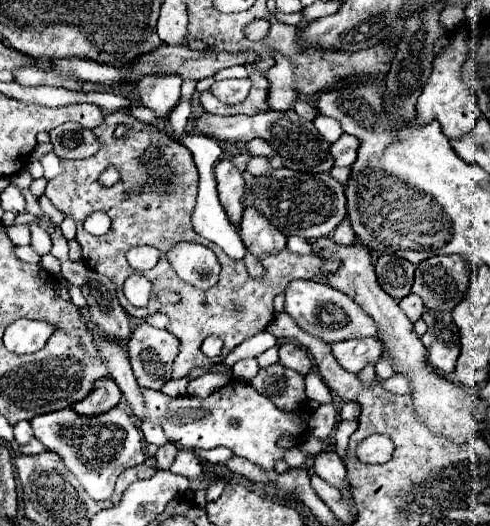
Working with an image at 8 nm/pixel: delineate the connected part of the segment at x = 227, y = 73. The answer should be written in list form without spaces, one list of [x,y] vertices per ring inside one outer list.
[[[237,65],[237,67],[229,67],[229,69],[223,69],[223,71],[217,71],[217,75],[213,77],[215,81],[221,81],[221,79],[227,79],[227,77],[235,77],[235,79],[243,79],[247,77],[247,69],[243,65]]]

